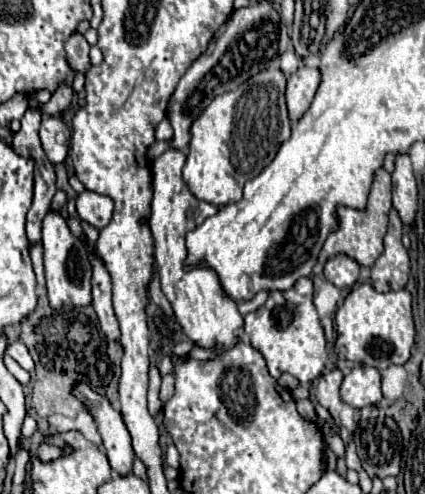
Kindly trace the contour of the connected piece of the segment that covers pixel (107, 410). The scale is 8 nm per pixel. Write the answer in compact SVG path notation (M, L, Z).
M78 384L74 388L74 394L94 414L94 420L98 424L98 432L102 436L102 446L104 446L104 452L110 460L112 470L120 476L130 474L132 462L134 462L134 450L132 450L130 434L124 426L120 412L114 410L106 398L102 398L94 390L90 390L86 384Z

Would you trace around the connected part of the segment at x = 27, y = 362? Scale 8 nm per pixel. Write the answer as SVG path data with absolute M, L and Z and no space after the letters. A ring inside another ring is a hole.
M16 340L16 342L12 342L10 346L8 346L8 350L6 350L24 370L28 370L28 372L32 372L34 370L34 362L32 362L32 356L30 356L30 352L28 352L28 348L20 342L20 340Z

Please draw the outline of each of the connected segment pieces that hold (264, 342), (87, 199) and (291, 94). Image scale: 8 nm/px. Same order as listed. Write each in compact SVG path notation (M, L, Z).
M300 278L296 286L286 292L272 292L260 310L244 316L244 330L250 338L250 344L264 356L274 378L280 378L284 372L296 376L300 384L320 378L328 354L324 330L312 304L310 278Z
M84 190L76 198L76 208L78 208L80 220L86 220L86 222L90 222L92 226L96 226L100 230L110 222L114 202L108 196Z
M304 64L288 78L286 86L286 104L290 112L290 122L298 122L312 104L312 98L320 84L320 70L318 68L306 68Z

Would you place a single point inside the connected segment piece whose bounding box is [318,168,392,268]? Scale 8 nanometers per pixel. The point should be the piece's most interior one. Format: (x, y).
(361, 232)

